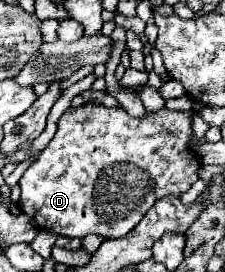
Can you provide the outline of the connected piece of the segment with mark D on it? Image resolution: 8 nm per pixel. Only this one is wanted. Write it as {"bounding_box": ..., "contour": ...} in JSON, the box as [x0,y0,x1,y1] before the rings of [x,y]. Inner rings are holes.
{"bounding_box":[18,104,200,240],"contour":[[[84,104],[80,108],[68,108],[62,118],[58,120],[58,130],[56,130],[56,136],[50,140],[50,144],[40,152],[38,160],[24,172],[24,176],[20,178],[18,186],[22,190],[20,194],[20,208],[24,214],[32,216],[34,222],[38,224],[38,228],[46,230],[46,232],[54,232],[58,236],[68,236],[68,238],[84,238],[88,234],[96,234],[96,236],[102,236],[106,240],[110,238],[122,238],[126,236],[140,220],[142,220],[142,214],[146,214],[146,210],[162,196],[182,196],[196,180],[198,180],[198,170],[200,170],[200,160],[198,156],[190,150],[190,140],[194,138],[194,132],[192,132],[192,116],[194,112],[188,110],[188,112],[176,112],[176,110],[168,110],[166,106],[156,110],[156,112],[146,112],[142,118],[134,118],[130,116],[122,106],[116,106],[116,108],[106,108],[102,104]]]}

